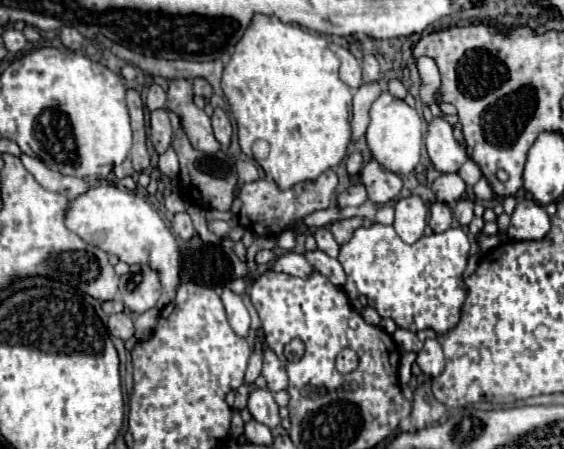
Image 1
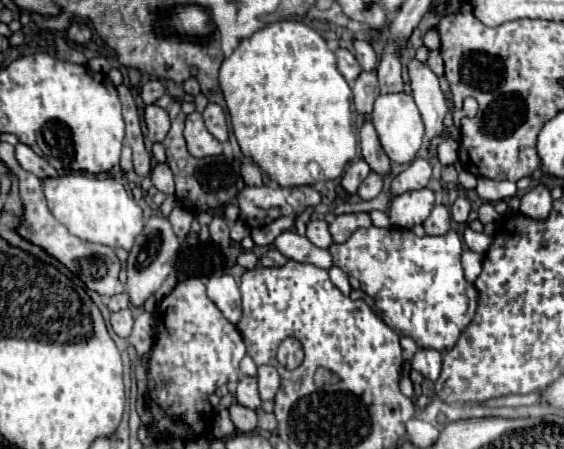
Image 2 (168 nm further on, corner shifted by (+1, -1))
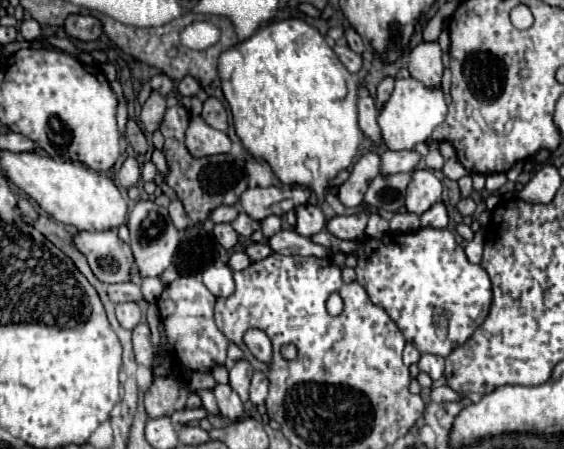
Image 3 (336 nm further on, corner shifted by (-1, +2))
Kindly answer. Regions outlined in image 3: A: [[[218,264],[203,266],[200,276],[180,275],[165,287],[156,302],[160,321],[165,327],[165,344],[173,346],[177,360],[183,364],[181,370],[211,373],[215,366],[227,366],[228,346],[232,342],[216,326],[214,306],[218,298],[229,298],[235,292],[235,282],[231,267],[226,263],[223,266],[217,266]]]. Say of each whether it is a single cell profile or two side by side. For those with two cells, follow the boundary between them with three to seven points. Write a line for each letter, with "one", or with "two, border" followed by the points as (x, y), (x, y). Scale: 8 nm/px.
A: two, border (200, 275), (202, 283), (217, 298)

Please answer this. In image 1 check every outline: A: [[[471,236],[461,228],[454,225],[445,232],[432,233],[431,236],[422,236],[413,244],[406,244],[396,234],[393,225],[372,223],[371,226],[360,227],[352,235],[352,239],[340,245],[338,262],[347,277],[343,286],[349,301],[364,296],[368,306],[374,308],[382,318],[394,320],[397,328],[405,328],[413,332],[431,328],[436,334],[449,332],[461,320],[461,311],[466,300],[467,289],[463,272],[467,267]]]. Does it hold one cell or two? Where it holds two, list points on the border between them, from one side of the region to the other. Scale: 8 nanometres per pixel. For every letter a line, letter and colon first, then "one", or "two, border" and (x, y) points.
A: one

